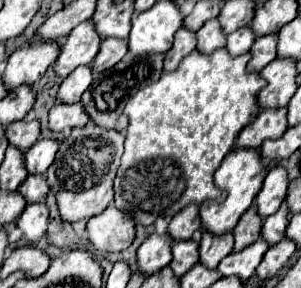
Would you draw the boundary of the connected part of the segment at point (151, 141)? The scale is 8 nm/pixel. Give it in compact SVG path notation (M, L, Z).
M226 48L216 50L210 56L202 56L194 50L180 62L178 70L164 72L158 82L138 90L126 102L124 114L130 124L126 128L122 162L114 178L114 206L130 214L136 224L150 226L158 216L176 216L188 204L202 204L206 200L222 202L226 198L226 192L214 188L212 174L232 150L238 132L258 116L260 106L256 104L256 94L266 84L260 74L246 70L248 60L250 54L230 58Z

